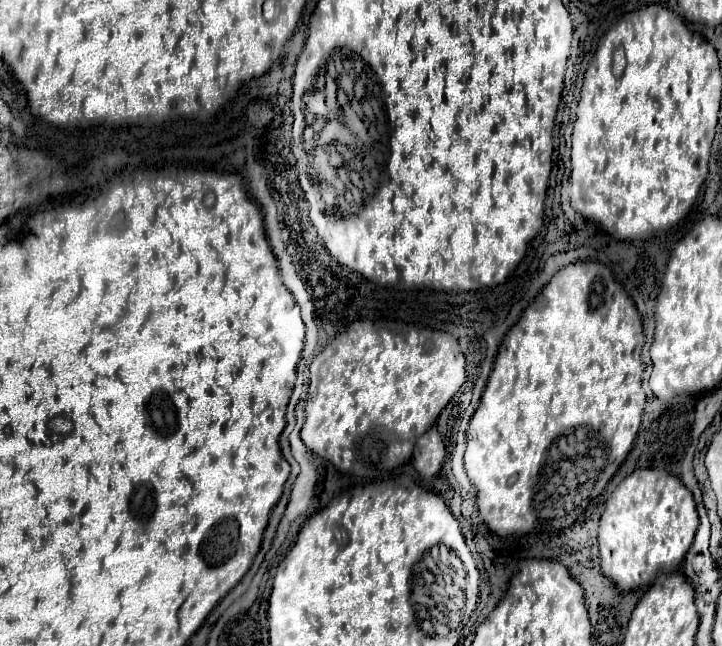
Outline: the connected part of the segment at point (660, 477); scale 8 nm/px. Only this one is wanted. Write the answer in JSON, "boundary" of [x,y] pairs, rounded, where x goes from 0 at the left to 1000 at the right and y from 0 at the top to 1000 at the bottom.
{"boundary":[[[882,726],[866,738],[838,779],[830,810],[830,862],[835,887],[860,912],[896,909],[907,890],[940,881],[968,800],[960,763],[921,726]]]}

